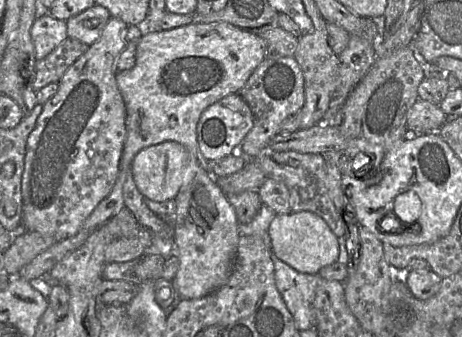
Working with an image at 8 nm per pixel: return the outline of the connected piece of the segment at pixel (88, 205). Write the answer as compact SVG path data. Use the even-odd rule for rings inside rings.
M110 16L110 19L106 23L106 26L102 30L99 38L67 69L58 82L58 91L56 94L42 105L42 112L39 115L36 125L33 131L30 133L26 143L26 155L24 159L25 164L21 180L22 232L38 232L45 235L51 235L57 242L70 238L81 230L83 223L88 216L111 192L119 174L120 159L126 139L126 110L116 83L116 63L119 54L124 47L124 38L127 26L128 25L122 20Z

